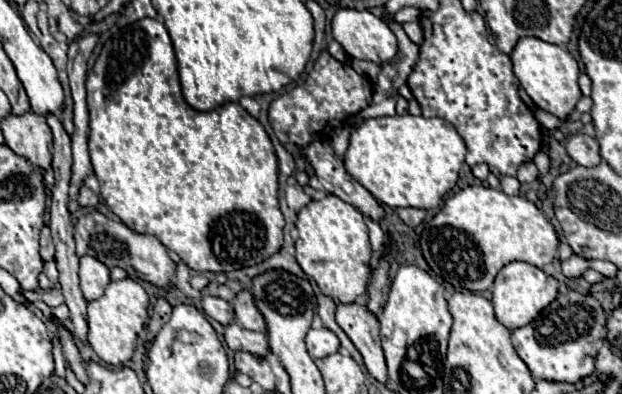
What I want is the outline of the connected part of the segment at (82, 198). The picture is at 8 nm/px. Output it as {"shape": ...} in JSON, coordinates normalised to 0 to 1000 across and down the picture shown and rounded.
{"shape":[[[135,472],[135,477],[129,477],[125,513],[129,513],[132,528],[138,528],[138,523],[161,523],[161,518],[164,518],[164,503],[161,503],[154,487],[148,487],[145,477]]]}

